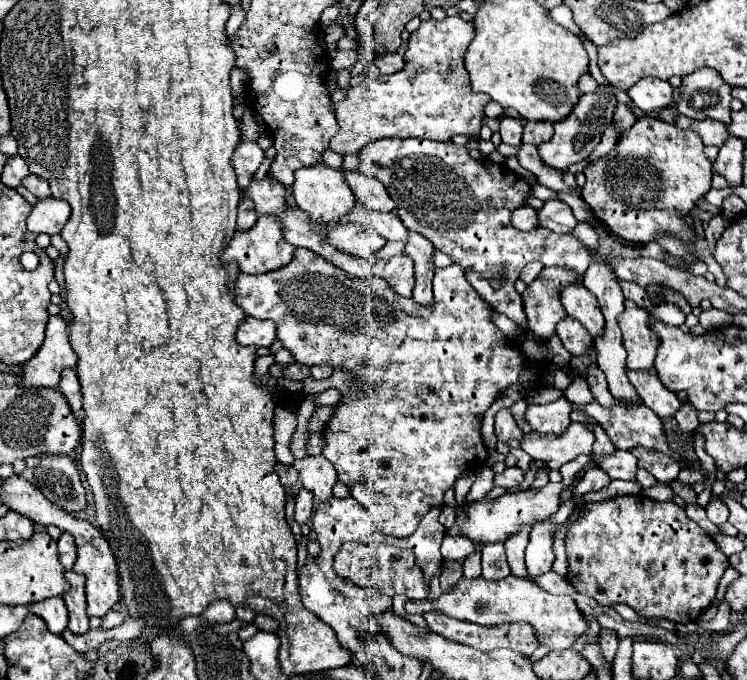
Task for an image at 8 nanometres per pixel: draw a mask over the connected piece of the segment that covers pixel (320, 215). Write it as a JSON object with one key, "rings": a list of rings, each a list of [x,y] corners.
{"rings":[[[323,163],[315,165],[313,169],[297,169],[295,183],[293,183],[293,199],[297,207],[309,215],[311,223],[337,223],[341,215],[347,215],[349,209],[355,205],[355,195],[349,189],[341,169],[329,169]]]}

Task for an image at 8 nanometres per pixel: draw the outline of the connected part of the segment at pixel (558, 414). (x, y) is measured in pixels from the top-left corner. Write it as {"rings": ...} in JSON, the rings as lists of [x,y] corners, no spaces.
{"rings":[[[559,397],[557,401],[547,405],[527,405],[523,419],[537,433],[561,435],[571,423],[569,413],[571,413],[571,403],[565,397]]]}

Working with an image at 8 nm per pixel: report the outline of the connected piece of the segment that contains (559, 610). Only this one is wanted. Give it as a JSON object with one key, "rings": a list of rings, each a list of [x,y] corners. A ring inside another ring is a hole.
{"rings":[[[509,575],[499,581],[487,581],[483,577],[479,579],[461,579],[451,591],[441,593],[439,599],[435,601],[407,601],[405,603],[405,613],[427,613],[431,609],[437,609],[449,617],[477,623],[477,625],[501,625],[501,623],[517,623],[525,621],[531,623],[537,629],[539,639],[543,645],[547,645],[553,651],[569,649],[579,635],[585,633],[587,623],[583,621],[581,611],[577,609],[575,601],[569,595],[551,595],[543,591],[537,583],[529,579],[521,579],[515,575]]]}

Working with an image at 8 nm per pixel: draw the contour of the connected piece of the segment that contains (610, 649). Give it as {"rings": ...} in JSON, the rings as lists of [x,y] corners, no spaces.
{"rings":[[[601,627],[601,631],[599,631],[599,645],[601,645],[601,649],[603,649],[603,657],[605,657],[609,663],[613,663],[613,657],[615,657],[615,653],[617,653],[617,643],[619,643],[617,631]]]}

